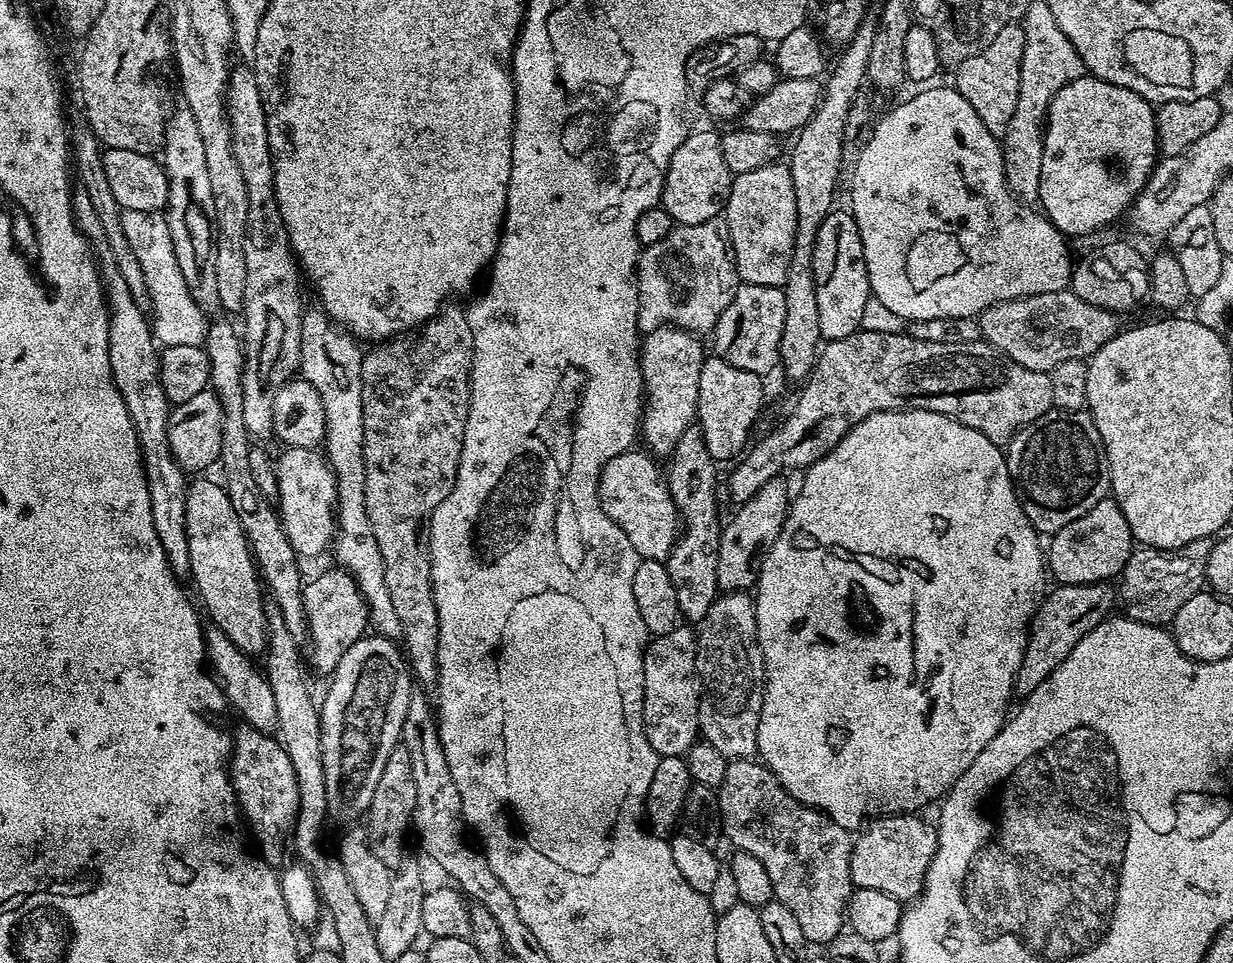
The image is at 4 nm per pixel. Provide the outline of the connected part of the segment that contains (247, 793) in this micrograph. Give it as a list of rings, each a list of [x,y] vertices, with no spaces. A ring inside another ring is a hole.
[[[240,726],[240,729],[235,729],[232,737],[228,774],[232,778],[232,789],[243,823],[250,836],[252,831],[260,847],[259,855],[271,868],[279,869],[285,863],[284,847],[287,844],[289,847],[296,826],[296,811],[300,805],[298,782],[294,782],[294,766],[286,750],[275,735],[259,732],[257,728]]]

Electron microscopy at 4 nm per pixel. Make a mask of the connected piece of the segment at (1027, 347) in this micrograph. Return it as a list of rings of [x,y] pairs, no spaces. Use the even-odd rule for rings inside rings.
[[[1071,290],[1020,296],[1016,300],[998,302],[978,317],[983,343],[1018,362],[1018,366],[1026,366],[1026,370],[1049,374],[1054,366],[1062,362],[1087,361],[1121,331],[1120,320],[1121,317],[1115,312],[1082,302],[1082,298],[1075,296]]]

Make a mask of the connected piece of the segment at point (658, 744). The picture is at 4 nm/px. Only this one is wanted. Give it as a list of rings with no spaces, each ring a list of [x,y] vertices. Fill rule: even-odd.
[[[677,626],[666,634],[652,636],[644,649],[644,733],[656,755],[684,756],[700,736],[700,674],[696,671],[696,632]]]

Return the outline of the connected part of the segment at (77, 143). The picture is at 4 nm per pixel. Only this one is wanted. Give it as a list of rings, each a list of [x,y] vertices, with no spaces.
[[[87,126],[73,127],[70,132],[70,154],[74,159],[75,179],[90,194],[90,203],[94,205],[98,219],[101,220],[102,227],[106,229],[106,242],[110,242],[110,250],[114,250],[114,258],[118,262],[118,270],[122,272],[122,279],[126,282],[130,294],[134,296],[137,306],[143,310],[147,309],[150,301],[146,290],[146,280],[142,274],[142,266],[138,266],[138,258],[134,258],[126,234],[120,225],[122,209],[118,206],[118,202],[114,202],[114,194],[110,194],[110,186],[106,183],[106,172],[102,170],[100,161],[102,155],[100,139]]]

